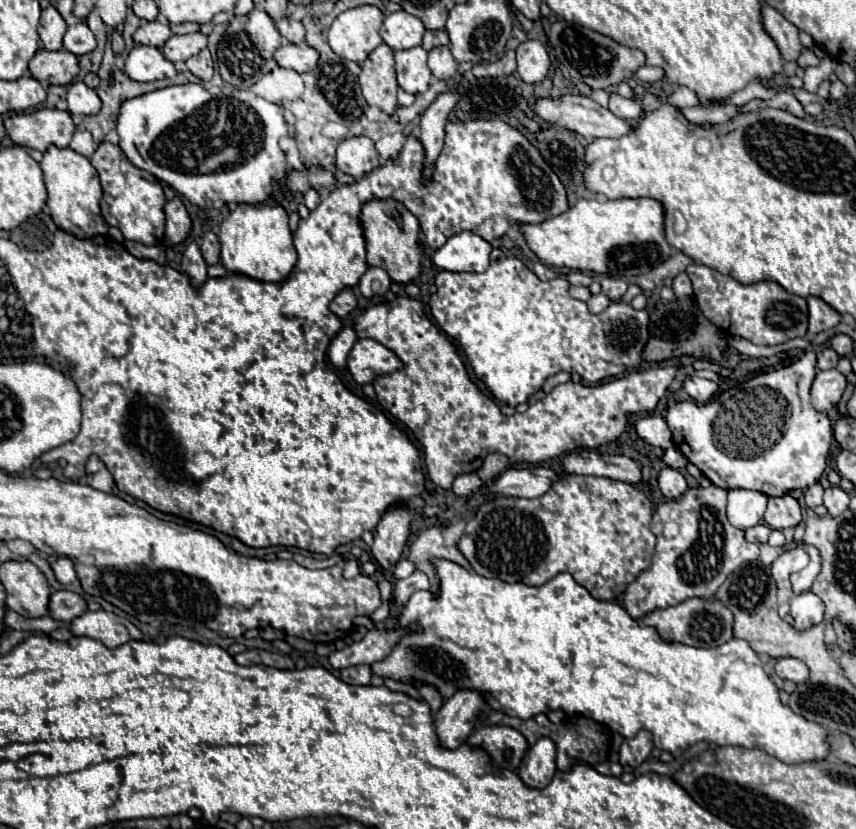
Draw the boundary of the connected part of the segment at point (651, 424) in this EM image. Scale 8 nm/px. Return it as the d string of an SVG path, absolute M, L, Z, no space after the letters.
M642 417L640 421L636 421L636 433L638 437L642 437L644 443L652 445L652 447L662 447L668 449L674 445L674 437L670 433L670 427L666 425L664 417Z

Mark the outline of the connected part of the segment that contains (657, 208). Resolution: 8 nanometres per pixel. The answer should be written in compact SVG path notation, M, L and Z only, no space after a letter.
M580 199L566 213L542 225L520 225L530 249L548 265L606 275L642 275L670 257L664 233L664 209L654 199Z

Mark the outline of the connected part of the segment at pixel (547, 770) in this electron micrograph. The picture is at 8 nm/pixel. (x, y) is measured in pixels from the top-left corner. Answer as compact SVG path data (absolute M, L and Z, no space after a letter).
M542 737L530 751L524 755L518 777L534 789L544 789L556 773L556 745L552 739Z

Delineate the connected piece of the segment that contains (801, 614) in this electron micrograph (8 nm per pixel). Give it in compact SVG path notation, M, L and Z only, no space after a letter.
M814 593L796 595L790 603L790 617L798 631L806 631L824 621L824 603Z

